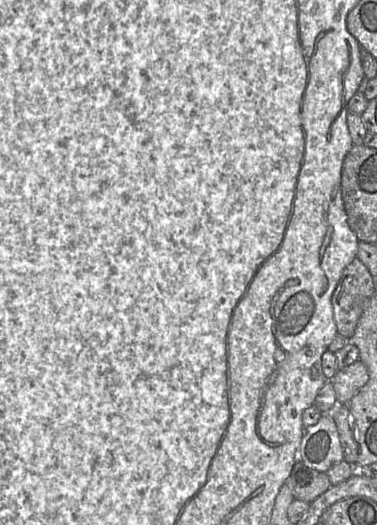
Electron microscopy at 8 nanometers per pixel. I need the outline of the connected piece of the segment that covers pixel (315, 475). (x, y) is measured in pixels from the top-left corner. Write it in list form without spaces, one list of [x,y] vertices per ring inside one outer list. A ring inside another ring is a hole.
[[[297,461],[287,480],[294,499],[313,502],[332,485],[326,472],[320,472]]]

